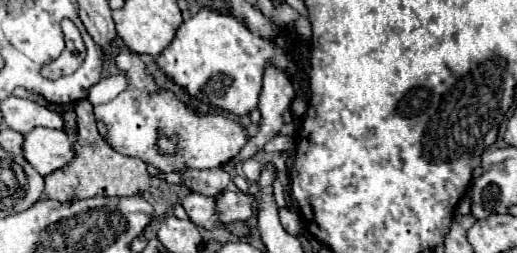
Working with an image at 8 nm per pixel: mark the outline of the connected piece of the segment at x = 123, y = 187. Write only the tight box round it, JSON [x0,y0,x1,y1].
[45,100,151,202]

